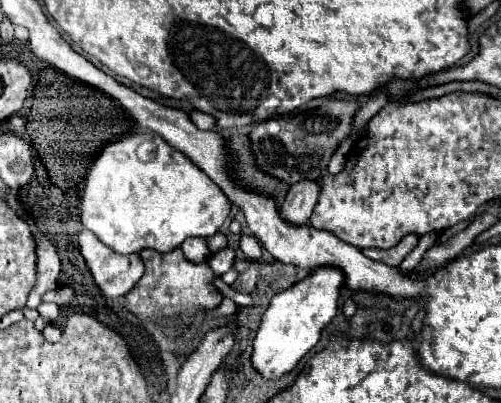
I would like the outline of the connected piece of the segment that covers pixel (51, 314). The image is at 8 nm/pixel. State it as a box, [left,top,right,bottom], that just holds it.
[37,303,59,323]

